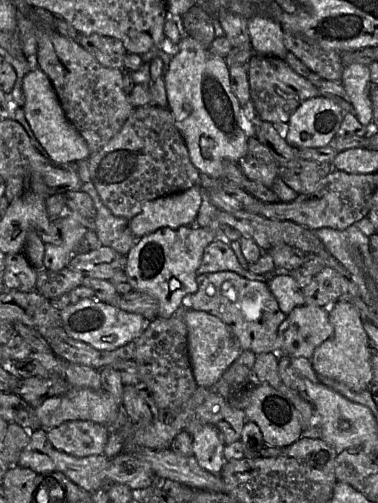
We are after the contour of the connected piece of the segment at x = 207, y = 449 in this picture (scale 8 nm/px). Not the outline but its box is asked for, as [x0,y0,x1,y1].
[192,425,226,475]

